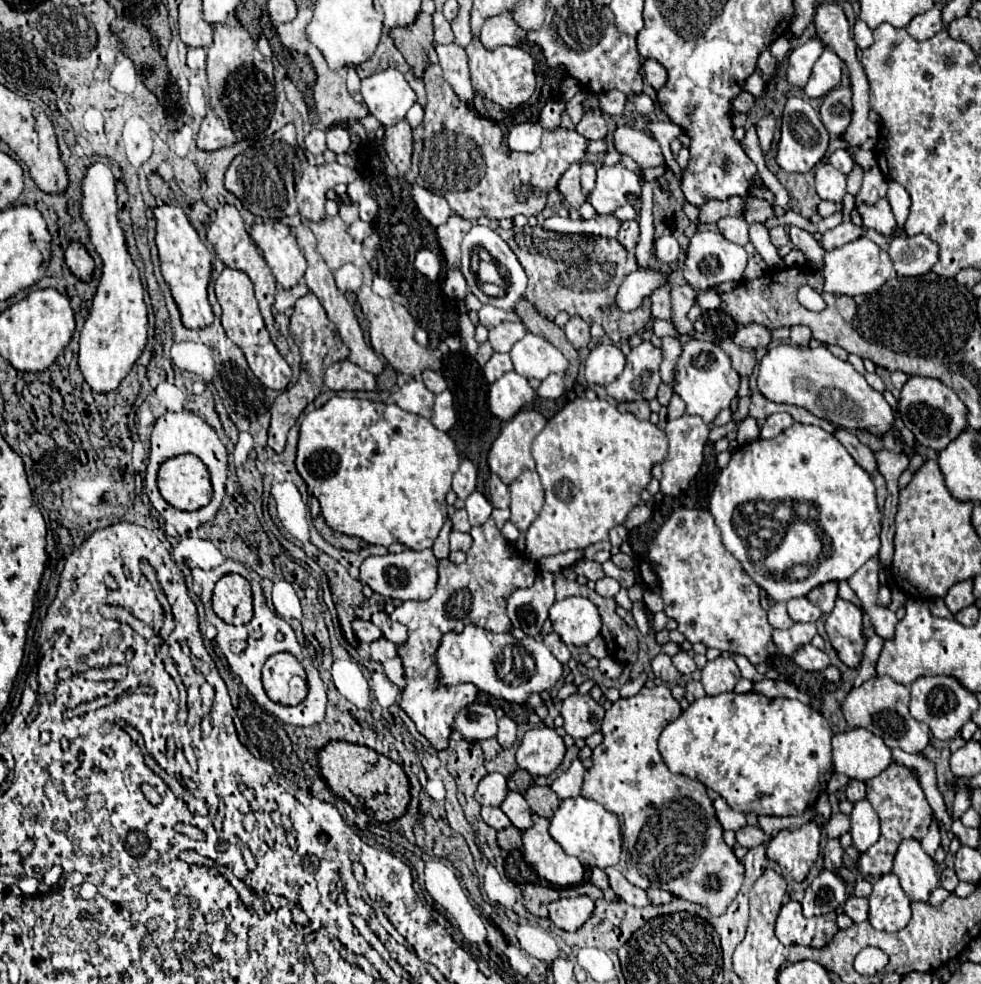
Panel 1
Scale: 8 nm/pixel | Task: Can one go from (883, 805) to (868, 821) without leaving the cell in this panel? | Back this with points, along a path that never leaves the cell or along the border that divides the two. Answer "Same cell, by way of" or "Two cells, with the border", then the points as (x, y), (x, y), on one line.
Two cells, with the border (857, 853), (864, 852), (874, 845), (880, 838), (881, 833), (878, 814), (866, 798)

